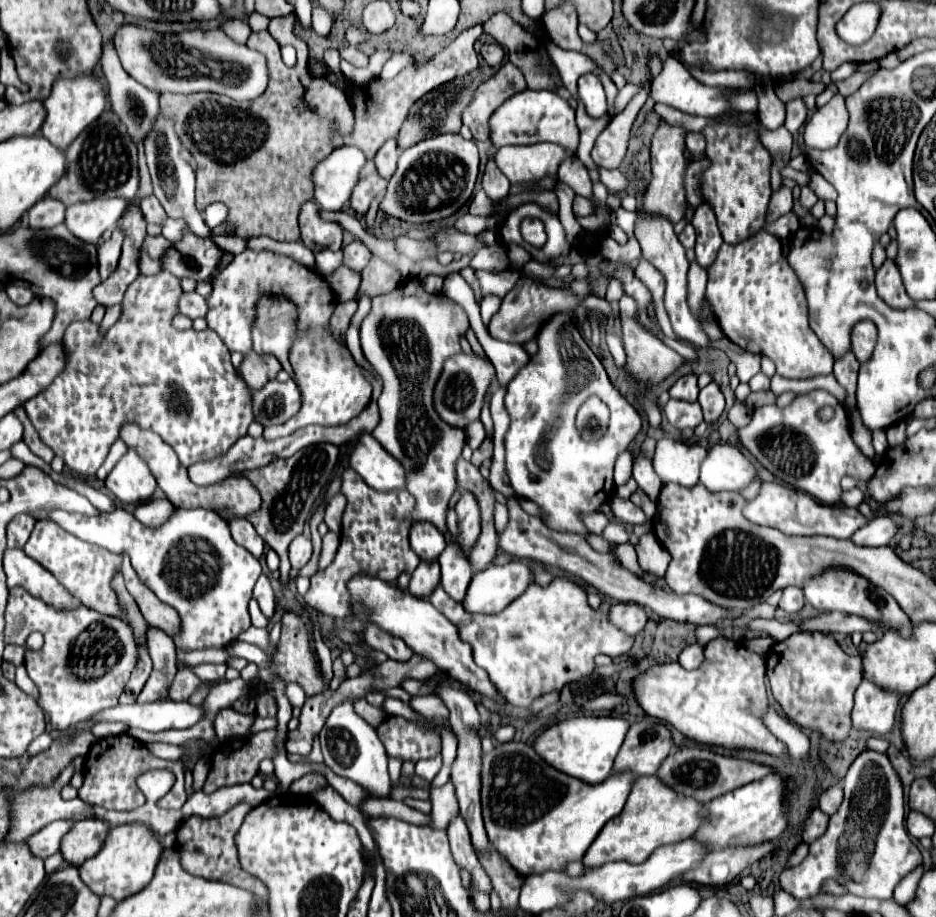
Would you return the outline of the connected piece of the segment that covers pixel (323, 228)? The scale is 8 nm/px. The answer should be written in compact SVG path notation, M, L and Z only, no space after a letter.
M305 203L299 213L299 227L301 227L301 241L313 253L331 249L339 251L343 241L343 229L339 223L323 221L319 217L319 207L315 203Z

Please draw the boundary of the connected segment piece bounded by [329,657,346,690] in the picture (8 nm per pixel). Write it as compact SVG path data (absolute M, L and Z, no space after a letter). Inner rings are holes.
M337 657L333 661L333 670L334 670L334 677L329 684L329 687L330 687L331 690L335 690L339 687L339 685L343 681L343 678L344 678L344 675L345 675L346 668L343 665L340 657Z

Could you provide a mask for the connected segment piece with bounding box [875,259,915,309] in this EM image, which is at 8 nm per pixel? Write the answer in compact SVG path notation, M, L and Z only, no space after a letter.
M885 259L883 265L875 271L875 287L879 297L895 309L907 309L913 307L915 301L909 299L909 295L903 287L901 275L897 271L897 265L891 259Z

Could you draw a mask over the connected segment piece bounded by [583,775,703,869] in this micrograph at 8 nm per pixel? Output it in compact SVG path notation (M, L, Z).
M655 775L637 777L635 785L631 787L627 805L623 807L623 813L619 813L619 817L613 817L603 827L603 833L599 833L599 837L591 843L591 849L587 849L583 857L583 867L595 869L611 861L641 863L657 847L691 837L701 825L701 819L699 819L701 811L703 811L701 803L681 793L675 793L673 789L663 785Z

